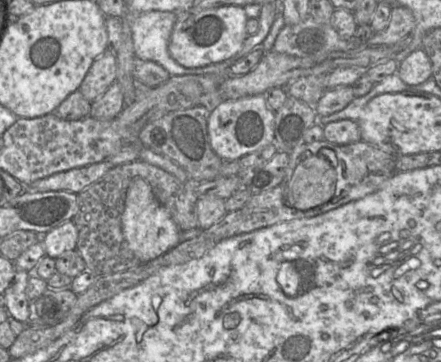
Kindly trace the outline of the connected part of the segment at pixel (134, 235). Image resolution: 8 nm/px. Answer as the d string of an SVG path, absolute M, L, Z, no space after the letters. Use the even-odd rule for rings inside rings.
M140 177L132 180L122 214L122 233L129 249L141 263L147 263L178 245L182 232L169 211L156 199L148 182Z

